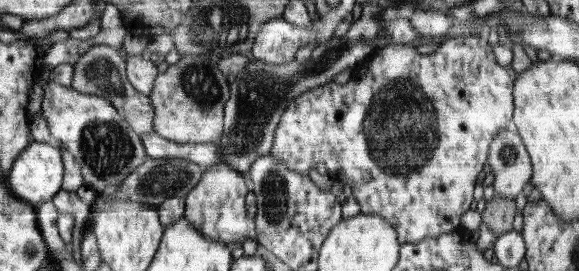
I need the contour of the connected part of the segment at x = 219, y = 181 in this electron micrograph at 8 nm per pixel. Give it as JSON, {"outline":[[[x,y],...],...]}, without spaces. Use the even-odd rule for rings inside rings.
{"outline":[[[219,162],[216,166],[204,169],[199,184],[185,196],[184,218],[213,242],[233,245],[235,242],[243,243],[247,238],[257,239],[256,222],[248,214],[247,193],[249,191],[243,174],[237,172],[231,164]]]}

